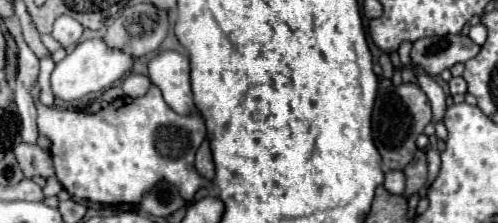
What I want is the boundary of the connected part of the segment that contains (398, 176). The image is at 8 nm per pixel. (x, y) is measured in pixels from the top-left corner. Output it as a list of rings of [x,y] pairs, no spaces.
[[[388,170],[384,174],[384,188],[390,194],[404,194],[404,182],[406,182],[406,176],[402,170]]]

